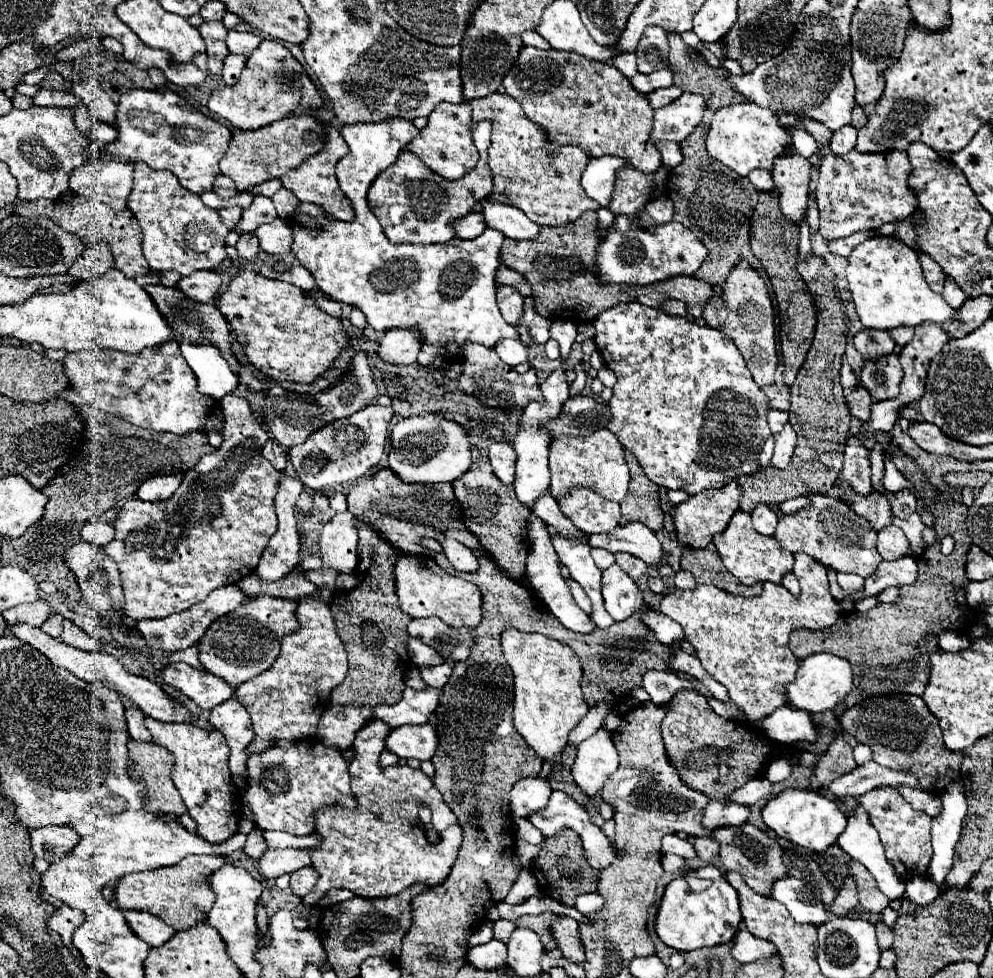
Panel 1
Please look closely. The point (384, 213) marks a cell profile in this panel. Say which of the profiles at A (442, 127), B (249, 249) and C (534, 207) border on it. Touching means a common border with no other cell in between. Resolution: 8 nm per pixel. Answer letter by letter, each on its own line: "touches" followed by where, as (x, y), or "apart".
A: touches (433, 170)
B: apart
C: touches (492, 181)

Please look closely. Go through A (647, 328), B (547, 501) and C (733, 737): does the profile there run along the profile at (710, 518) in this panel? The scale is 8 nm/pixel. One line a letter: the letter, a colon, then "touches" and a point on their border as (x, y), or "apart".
A: touches (714, 488)
B: apart
C: apart

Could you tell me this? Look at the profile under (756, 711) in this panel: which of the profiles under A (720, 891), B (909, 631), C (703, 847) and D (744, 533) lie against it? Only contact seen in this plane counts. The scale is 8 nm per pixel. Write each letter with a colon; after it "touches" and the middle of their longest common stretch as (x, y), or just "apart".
A: apart
B: touches (809, 629)
C: apart
D: touches (772, 582)

